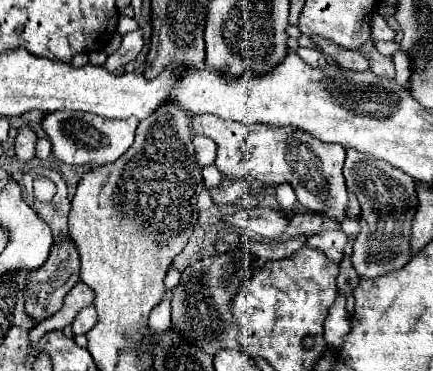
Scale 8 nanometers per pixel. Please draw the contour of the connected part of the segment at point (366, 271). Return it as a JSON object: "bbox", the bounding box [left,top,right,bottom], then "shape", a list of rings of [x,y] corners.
{"bbox":[343,150,417,278],"shape":[[[347,150],[343,176],[349,192],[353,192],[361,206],[361,232],[353,244],[353,268],[359,276],[377,278],[391,270],[403,268],[411,254],[409,236],[411,222],[417,212],[417,186],[411,176],[399,172],[395,166],[375,160],[375,156],[363,156],[361,152]]]}

